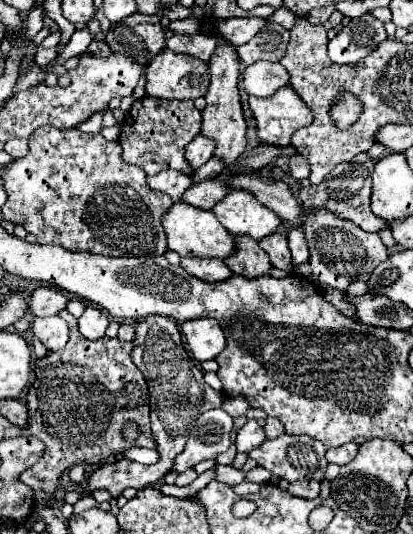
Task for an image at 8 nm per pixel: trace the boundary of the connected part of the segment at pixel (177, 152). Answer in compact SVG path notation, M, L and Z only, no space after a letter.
M145 97L137 99L125 115L117 143L123 149L121 157L131 165L141 167L147 175L157 175L165 169L175 169L193 177L195 169L185 161L185 141L195 139L199 133L201 113L195 109L193 101L155 101L151 97Z

